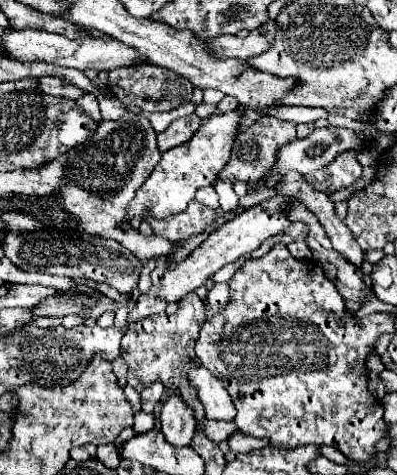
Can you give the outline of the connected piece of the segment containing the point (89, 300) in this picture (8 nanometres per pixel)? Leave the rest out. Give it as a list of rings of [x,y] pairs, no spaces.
[[[75,285],[67,291],[51,295],[47,301],[43,299],[39,307],[31,309],[31,313],[33,317],[65,317],[69,313],[75,313],[83,319],[99,319],[105,311],[115,313],[117,309],[119,303],[115,299],[109,299],[93,287]]]

